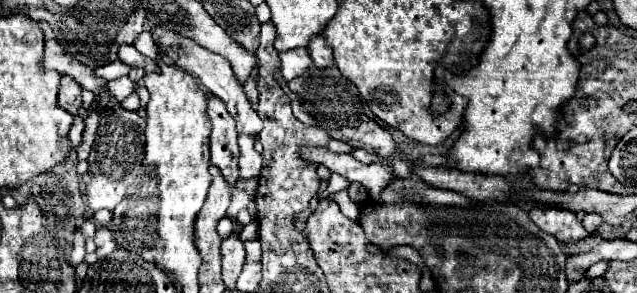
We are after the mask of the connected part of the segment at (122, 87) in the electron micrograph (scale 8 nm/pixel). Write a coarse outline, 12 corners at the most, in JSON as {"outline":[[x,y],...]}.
{"outline":[[125,75],[109,81],[115,99],[133,93],[133,81]]}

